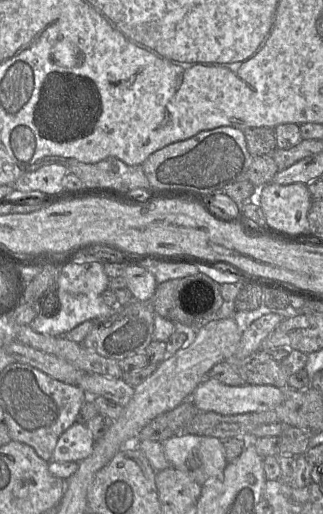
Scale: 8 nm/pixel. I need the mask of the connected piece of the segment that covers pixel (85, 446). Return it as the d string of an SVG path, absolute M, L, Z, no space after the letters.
M74 423L59 437L52 455L54 462L76 462L89 457L95 441L86 425Z

